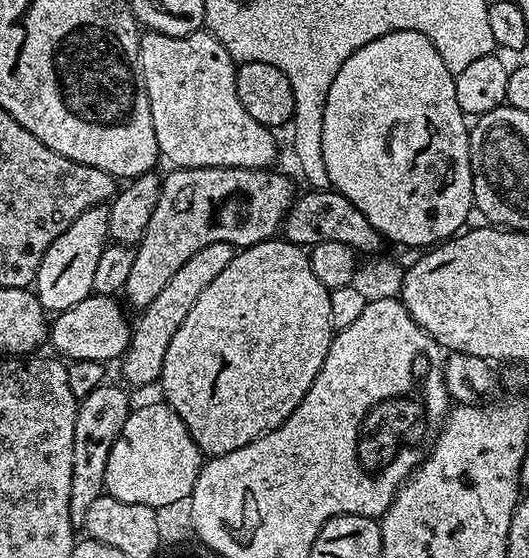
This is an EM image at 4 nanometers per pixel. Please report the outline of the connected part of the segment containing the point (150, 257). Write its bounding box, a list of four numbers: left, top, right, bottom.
[124,168,296,311]

